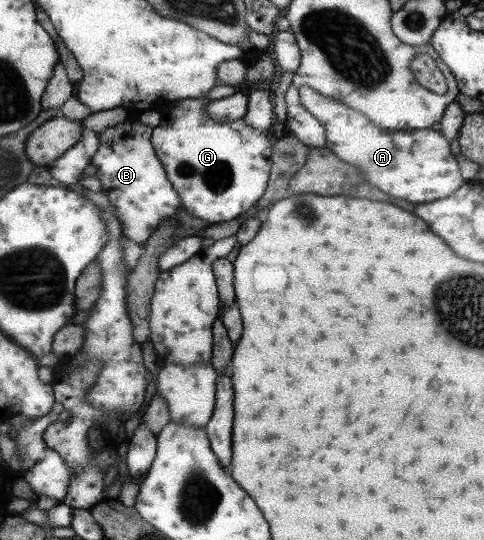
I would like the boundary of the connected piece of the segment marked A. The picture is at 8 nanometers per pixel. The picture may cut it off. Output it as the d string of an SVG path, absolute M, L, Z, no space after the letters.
M302 85L300 97L304 107L325 127L326 148L338 159L354 165L362 177L380 191L410 203L425 204L452 196L466 183L457 156L450 151L450 141L438 128L408 132L382 129L365 114L344 105L342 101L324 97L308 85Z

